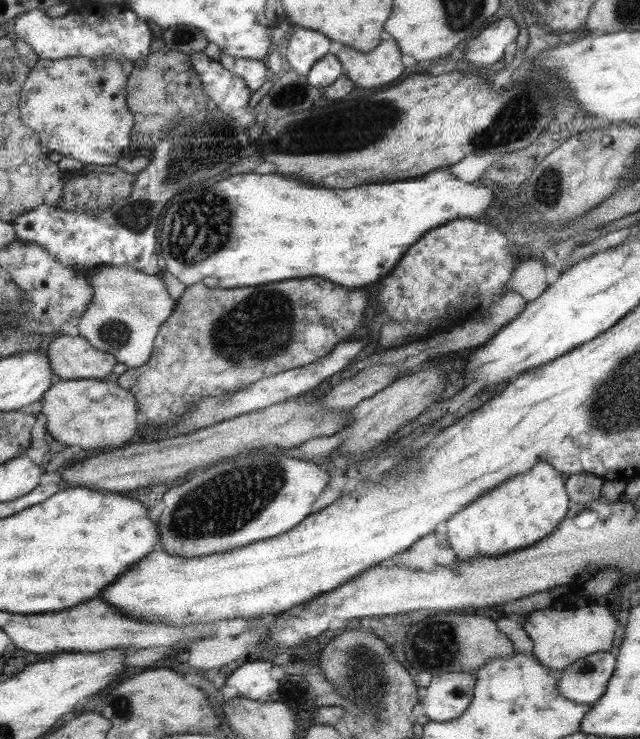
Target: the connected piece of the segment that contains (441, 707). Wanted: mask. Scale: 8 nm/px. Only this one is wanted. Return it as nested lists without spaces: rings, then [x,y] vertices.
[[[466,672],[432,676],[421,700],[423,721],[448,722],[460,717],[471,704],[475,677]]]

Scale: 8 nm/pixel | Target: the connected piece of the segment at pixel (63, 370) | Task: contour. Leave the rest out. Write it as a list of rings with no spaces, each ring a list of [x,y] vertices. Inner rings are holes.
[[[78,334],[61,335],[48,344],[48,362],[61,380],[93,378],[101,381],[115,364],[115,356],[97,350]]]

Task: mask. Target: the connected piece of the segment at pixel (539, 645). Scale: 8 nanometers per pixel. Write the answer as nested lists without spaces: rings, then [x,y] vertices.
[[[584,604],[557,611],[549,606],[529,612],[524,617],[522,629],[532,640],[532,654],[541,666],[561,670],[564,666],[588,654],[609,651],[613,642],[613,630],[617,628],[615,618],[603,606]]]

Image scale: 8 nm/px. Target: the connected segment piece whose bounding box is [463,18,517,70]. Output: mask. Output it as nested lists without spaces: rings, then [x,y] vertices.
[[[501,18],[501,20],[486,26],[477,38],[467,42],[463,49],[465,60],[476,70],[496,64],[503,56],[505,46],[515,41],[516,37],[517,26],[515,26],[515,22],[511,18]]]

